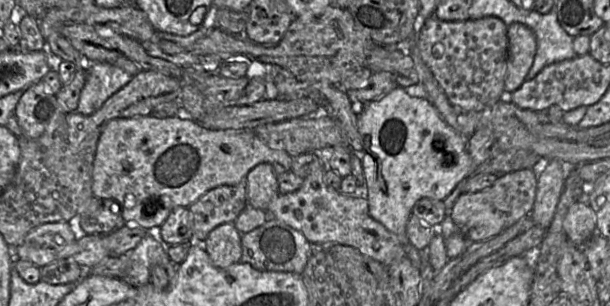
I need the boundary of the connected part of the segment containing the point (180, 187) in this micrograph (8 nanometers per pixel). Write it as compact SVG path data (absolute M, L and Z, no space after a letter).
M182 114L176 117L159 118L147 115L144 117L115 118L108 121L103 127L97 143L96 154L93 163L92 193L94 197L113 199L121 205L122 217L125 224L138 225L151 234L159 237L159 228L168 218L169 214L176 207L189 207L209 190L221 185L237 185L245 178L249 171L260 163L269 163L274 168L276 175L291 171L292 157L284 150L269 148L253 130L213 130L203 127L199 122L190 119Z

